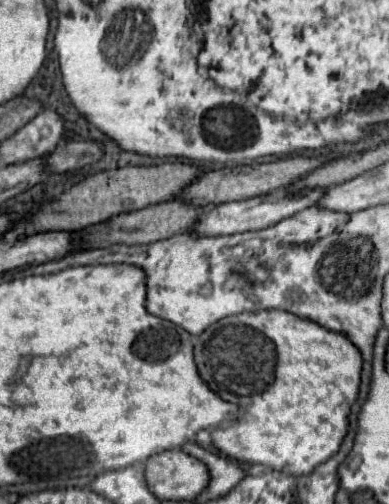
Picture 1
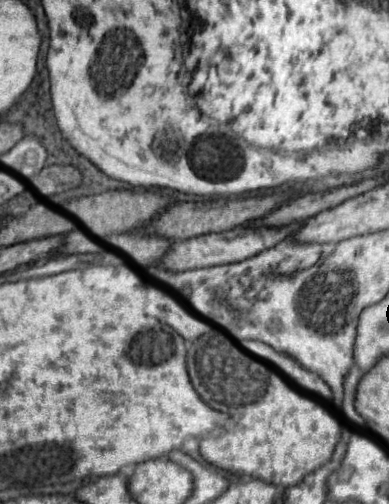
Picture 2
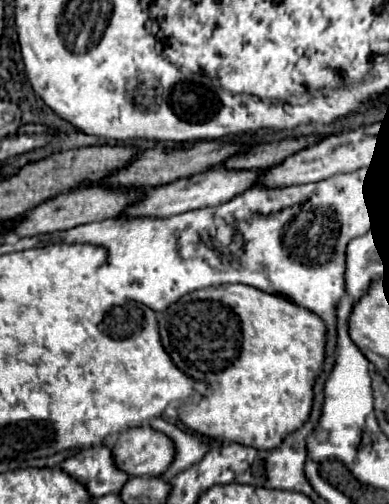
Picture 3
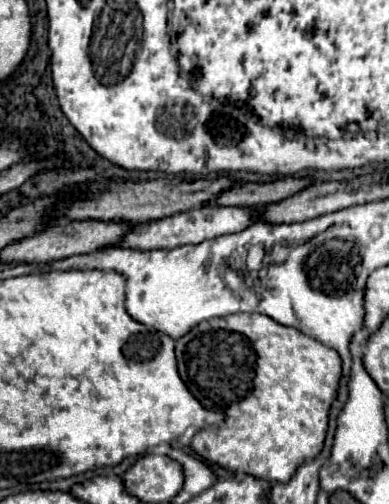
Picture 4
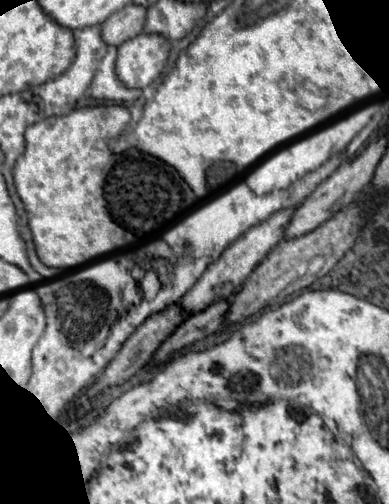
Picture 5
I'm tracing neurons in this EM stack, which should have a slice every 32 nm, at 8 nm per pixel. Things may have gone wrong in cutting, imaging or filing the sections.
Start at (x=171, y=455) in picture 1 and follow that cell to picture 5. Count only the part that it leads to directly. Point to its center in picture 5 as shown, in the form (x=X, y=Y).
(x=139, y=60)

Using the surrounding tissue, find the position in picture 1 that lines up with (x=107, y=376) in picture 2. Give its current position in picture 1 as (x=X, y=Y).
(x=113, y=372)

